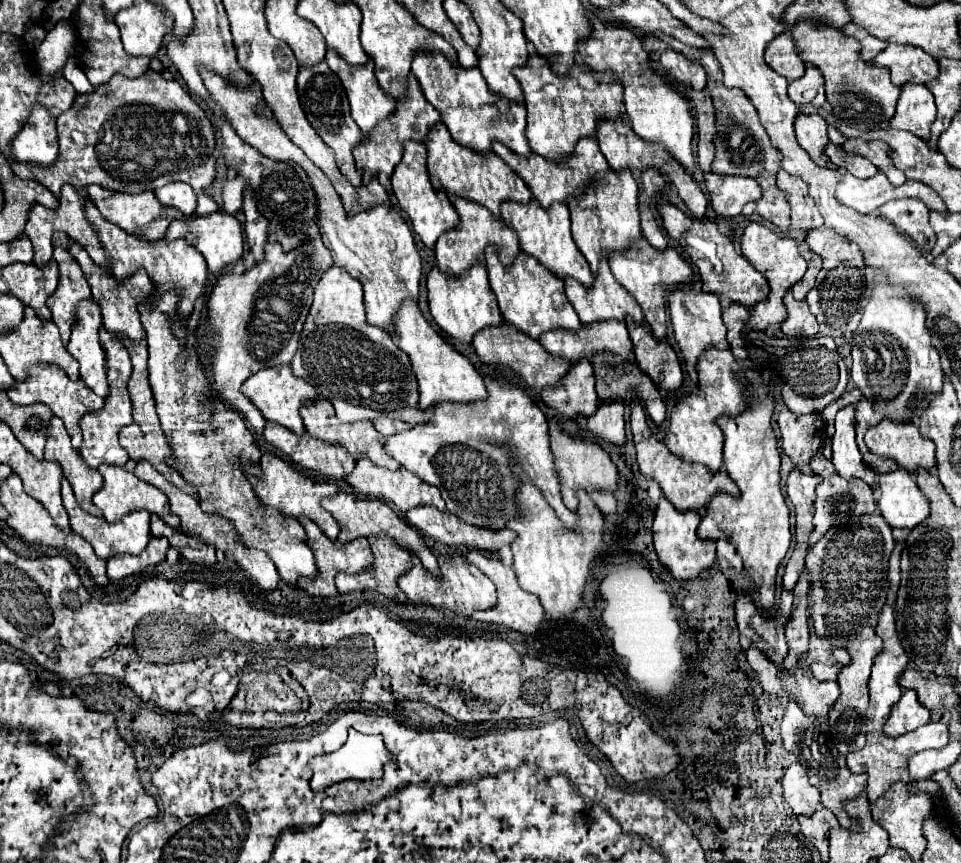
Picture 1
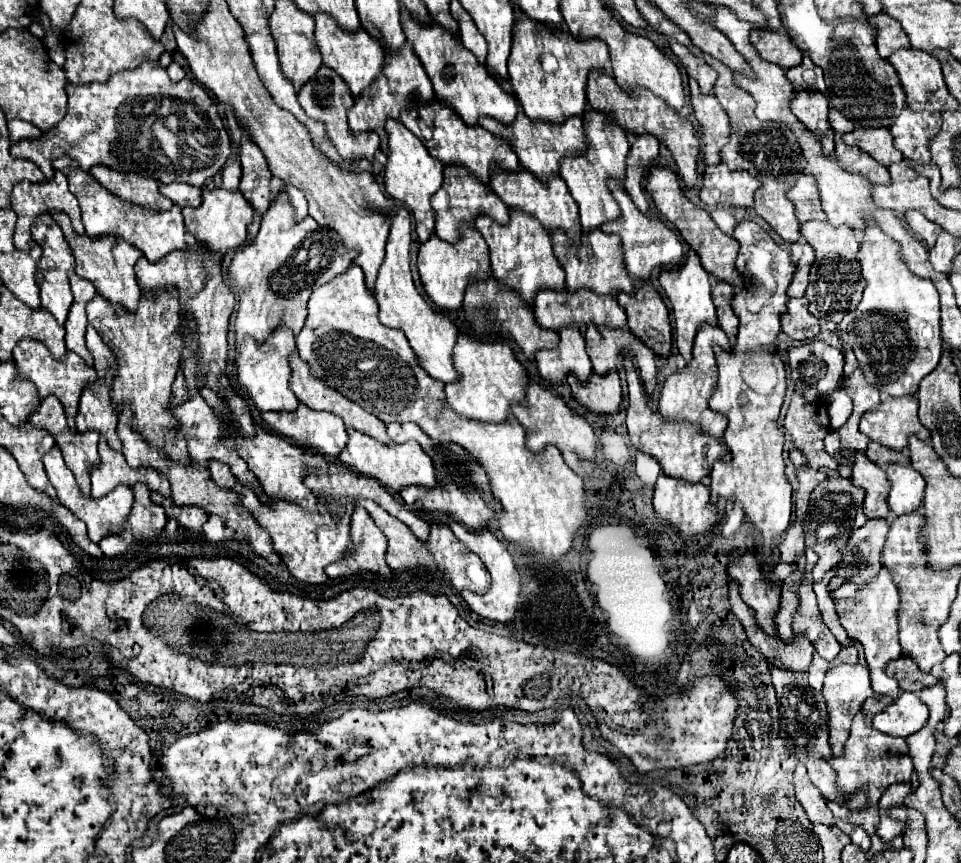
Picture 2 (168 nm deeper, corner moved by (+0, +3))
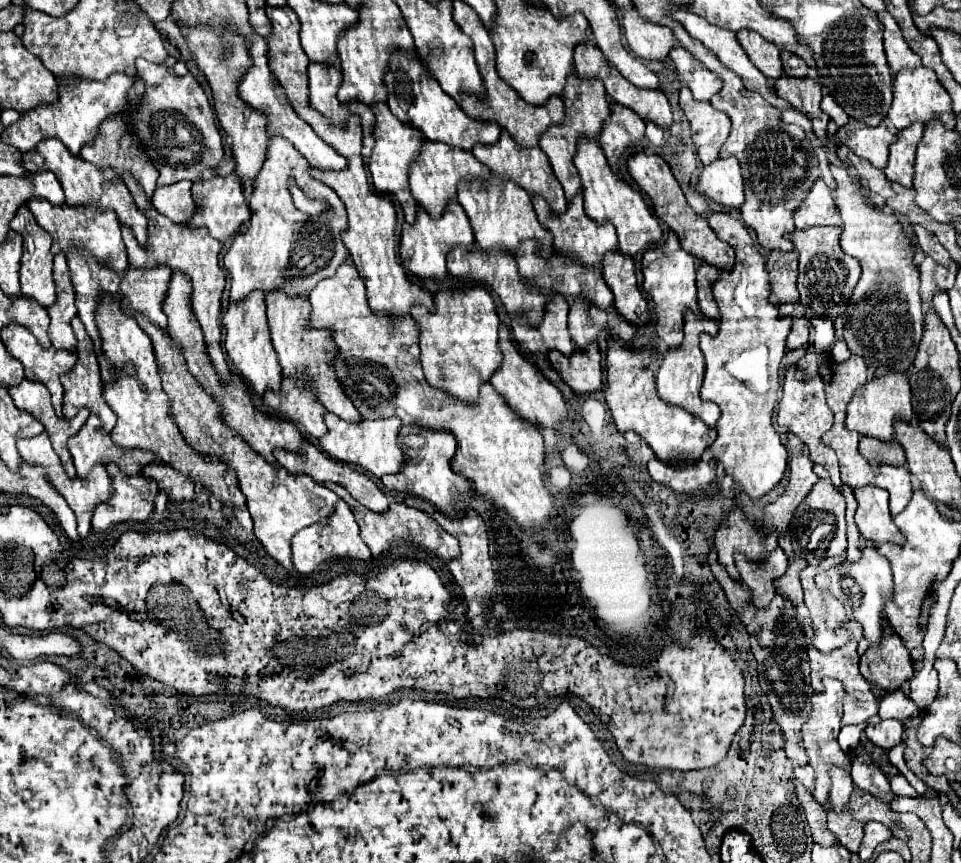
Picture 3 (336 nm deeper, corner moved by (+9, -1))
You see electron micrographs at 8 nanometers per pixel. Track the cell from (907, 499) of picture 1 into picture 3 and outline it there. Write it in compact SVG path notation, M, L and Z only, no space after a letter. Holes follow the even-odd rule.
M879 466L875 486L889 492L889 510L893 516L897 516L905 508L913 494L911 474L905 466Z

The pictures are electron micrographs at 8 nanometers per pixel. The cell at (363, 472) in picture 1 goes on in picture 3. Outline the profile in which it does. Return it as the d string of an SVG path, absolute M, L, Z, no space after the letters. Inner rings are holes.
M325 412L325 424L327 424L329 432L319 438L319 444L335 460L355 466L355 468L361 468L363 472L373 474L375 478L381 478L385 474L395 474L403 466L405 458L403 458L401 448L397 446L397 432L401 428L399 418L361 420L359 424L351 424L331 412Z

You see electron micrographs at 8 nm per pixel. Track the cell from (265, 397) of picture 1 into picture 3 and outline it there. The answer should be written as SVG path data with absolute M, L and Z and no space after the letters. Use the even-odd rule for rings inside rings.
M251 292L247 300L241 300L239 304L229 304L227 312L223 314L223 328L227 332L225 338L225 350L231 358L233 366L237 368L239 376L251 384L251 388L263 396L267 388L279 390L283 374L279 372L279 358L275 356L275 348L271 344L271 336L267 332L267 316L265 316L265 302L263 292Z

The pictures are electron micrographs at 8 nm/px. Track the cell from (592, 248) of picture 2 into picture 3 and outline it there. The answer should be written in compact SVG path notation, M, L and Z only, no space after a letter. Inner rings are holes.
M583 194L575 196L569 200L567 204L567 212L557 214L551 212L549 204L541 198L541 196L533 196L533 206L537 212L539 222L553 234L553 244L561 254L567 256L575 256L579 258L585 266L593 266L593 268L601 268L603 256L609 250L617 250L617 236L615 236L615 226L613 224L595 224L595 220L591 220L585 210L583 210Z

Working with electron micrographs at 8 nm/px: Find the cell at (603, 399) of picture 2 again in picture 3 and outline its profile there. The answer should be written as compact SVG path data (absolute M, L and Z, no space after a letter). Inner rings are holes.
M591 344L591 348L587 348L587 352L579 352L575 350L571 356L563 356L561 352L547 352L553 368L561 374L561 378L575 390L575 392L595 392L601 388L601 356L599 356L599 348L597 344Z

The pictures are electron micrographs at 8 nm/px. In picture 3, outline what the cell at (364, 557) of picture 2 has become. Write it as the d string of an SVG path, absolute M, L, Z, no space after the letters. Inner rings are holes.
M339 500L339 504L335 504L335 512L327 520L321 520L319 524L299 530L291 538L291 550L293 550L293 564L299 574L311 574L323 560L329 560L329 558L341 558L341 556L351 556L357 560L371 558L371 550L359 536L359 526L353 518L353 512L349 510L349 506L343 500Z

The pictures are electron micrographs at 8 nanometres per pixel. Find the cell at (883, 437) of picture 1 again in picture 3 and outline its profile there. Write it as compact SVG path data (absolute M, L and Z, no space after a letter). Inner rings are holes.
M891 374L891 376L879 376L867 380L859 392L855 392L851 404L847 406L847 428L857 430L863 436L873 436L879 440L891 440L893 438L893 424L895 420L911 420L911 388L907 374Z

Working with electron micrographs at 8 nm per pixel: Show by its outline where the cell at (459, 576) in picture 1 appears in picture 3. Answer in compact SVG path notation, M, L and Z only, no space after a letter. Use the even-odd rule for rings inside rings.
M323 484L327 488L331 488L335 494L341 496L341 500L345 500L361 528L361 538L363 542L369 546L369 550L373 552L373 556L379 556L381 552L389 550L393 546L393 542L397 540L409 540L413 544L421 544L425 546L427 550L433 550L441 562L447 562L447 560L453 560L459 556L459 544L457 544L457 538L451 536L449 532L445 532L429 514L417 510L417 508L409 508L405 504L399 504L399 502L391 502L391 506L387 508L387 512L383 514L377 514L377 512L371 512L369 508L365 508L363 504L359 504L345 488L341 488L339 484Z

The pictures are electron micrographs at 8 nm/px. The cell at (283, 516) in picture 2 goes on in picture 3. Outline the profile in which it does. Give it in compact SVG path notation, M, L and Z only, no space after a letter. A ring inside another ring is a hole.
M137 316L137 324L153 340L163 390L171 398L171 414L183 438L197 452L213 454L229 464L229 468L237 470L241 492L247 498L247 508L255 522L255 536L265 546L269 556L273 556L283 568L295 572L291 562L291 536L297 534L301 528L311 526L313 518L331 516L339 496L325 486L317 486L317 482L313 482L309 476L291 476L283 466L269 466L267 460L263 460L263 456L259 456L235 430L229 430L223 420L219 420L219 404L215 404L211 396L207 396L203 386L191 376L191 372L187 372L183 352L179 352L179 346L175 344L175 340L171 340L167 330L157 328L145 316Z

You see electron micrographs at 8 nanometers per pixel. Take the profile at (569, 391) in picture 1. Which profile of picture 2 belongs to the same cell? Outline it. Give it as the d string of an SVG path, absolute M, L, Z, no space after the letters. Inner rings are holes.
M564 328L564 332L560 332L560 344L554 350L542 350L536 354L536 364L538 364L538 372L542 380L548 380L552 386L562 384L568 374L576 376L580 382L586 382L592 376L592 364L590 358L586 354L584 348L584 336L578 328Z

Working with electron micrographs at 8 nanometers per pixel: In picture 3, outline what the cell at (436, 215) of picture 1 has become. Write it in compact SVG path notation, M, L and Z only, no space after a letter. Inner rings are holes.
M373 104L371 110L375 114L375 126L373 126L375 146L373 146L373 154L369 160L369 172L373 178L375 190L383 192L383 194L393 192L403 206L405 220L411 224L415 220L415 206L417 204L409 192L409 164L419 156L423 136L419 136L417 128L411 128L409 124L401 122L397 116L393 116L387 104Z

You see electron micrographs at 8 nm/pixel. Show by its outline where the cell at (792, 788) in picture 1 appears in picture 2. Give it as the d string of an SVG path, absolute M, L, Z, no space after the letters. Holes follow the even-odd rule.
M798 764L796 766L796 772L794 772L794 788L796 788L796 800L806 810L810 822L834 824L832 812L828 810L826 800L820 796L818 788L814 788L812 782L808 780L808 774L806 774L804 764Z

